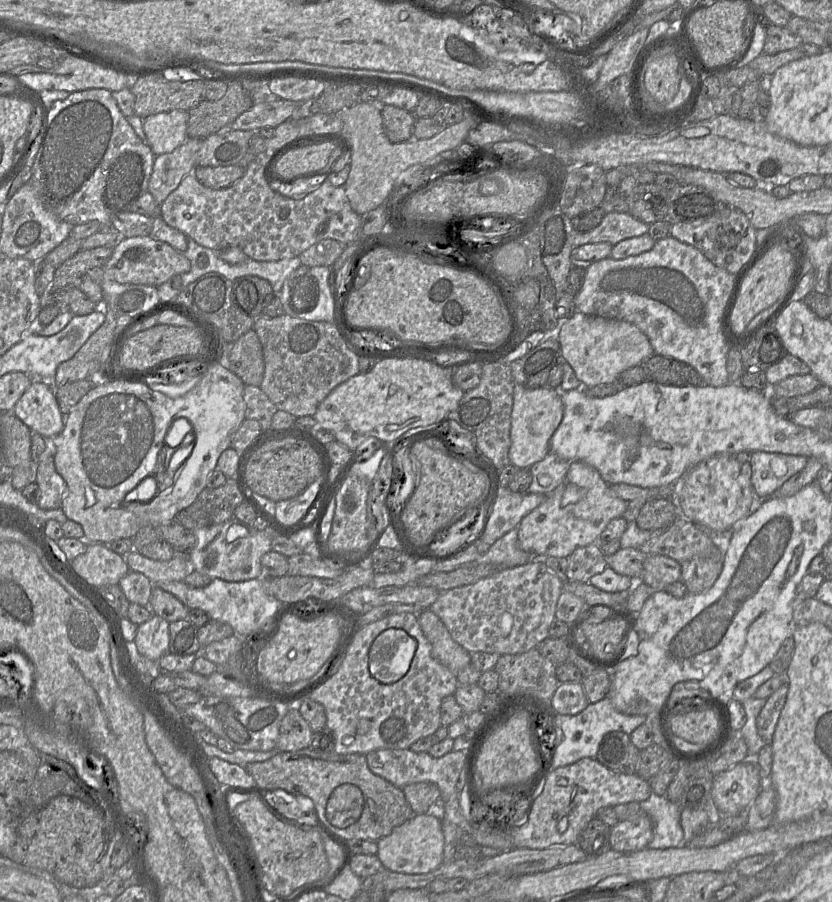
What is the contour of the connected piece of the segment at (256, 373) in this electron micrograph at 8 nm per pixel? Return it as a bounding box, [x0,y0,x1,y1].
[229,329,264,387]

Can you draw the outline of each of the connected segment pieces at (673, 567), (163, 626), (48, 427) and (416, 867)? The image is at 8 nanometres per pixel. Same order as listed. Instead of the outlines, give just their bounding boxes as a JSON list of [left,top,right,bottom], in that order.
[[641,554,681,590],[133,615,169,661],[12,381,65,439],[377,811,444,874]]

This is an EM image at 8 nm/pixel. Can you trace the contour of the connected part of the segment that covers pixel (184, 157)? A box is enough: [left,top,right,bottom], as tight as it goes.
[148,137,203,204]

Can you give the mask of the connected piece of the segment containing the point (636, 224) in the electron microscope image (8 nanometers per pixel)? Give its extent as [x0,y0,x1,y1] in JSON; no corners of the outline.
[573,213,649,247]

